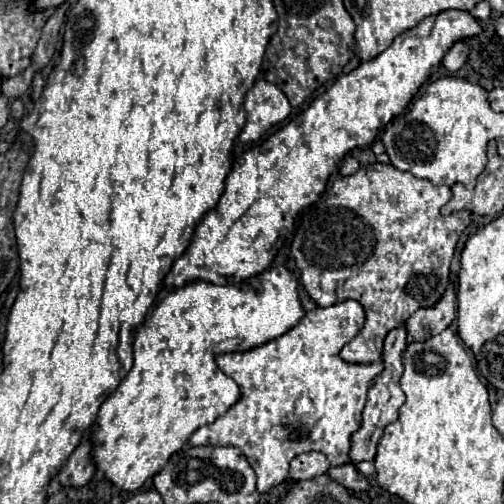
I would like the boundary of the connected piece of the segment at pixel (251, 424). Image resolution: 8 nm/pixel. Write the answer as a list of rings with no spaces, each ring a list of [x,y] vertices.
[[[348,299],[332,307],[318,307],[314,311],[308,311],[296,327],[292,327],[288,333],[262,347],[244,353],[220,355],[216,363],[228,377],[232,377],[238,383],[242,399],[234,407],[230,407],[228,413],[218,417],[212,425],[196,429],[190,437],[190,445],[240,447],[256,473],[260,493],[280,485],[288,477],[290,461],[300,453],[320,451],[328,457],[328,461],[334,467],[348,463],[350,437],[362,423],[366,393],[370,385],[374,385],[374,377],[378,377],[378,373],[382,373],[384,369],[382,363],[354,365],[342,361],[340,357],[340,349],[362,329],[364,317],[364,307],[358,301]]]

